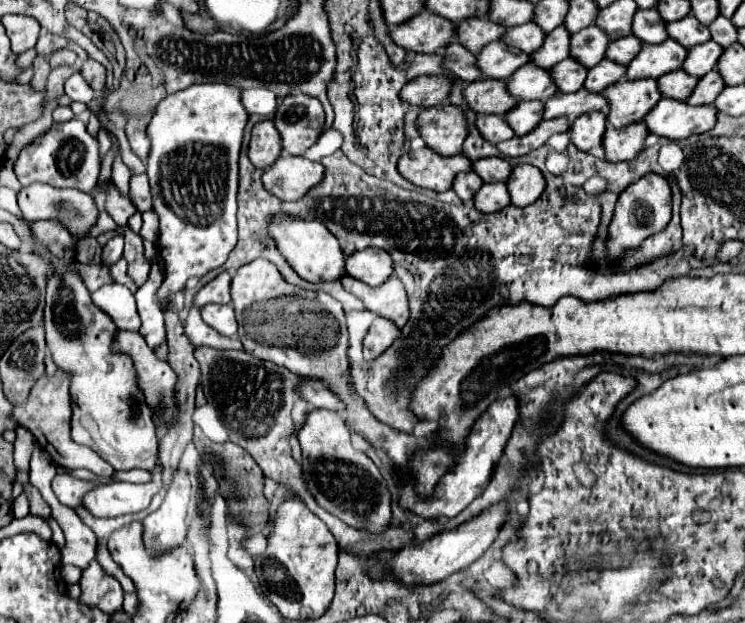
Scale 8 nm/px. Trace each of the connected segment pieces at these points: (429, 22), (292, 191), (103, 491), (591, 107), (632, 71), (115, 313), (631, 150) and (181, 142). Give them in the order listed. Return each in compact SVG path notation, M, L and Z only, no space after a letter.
M425 9L419 13L419 17L413 17L407 23L395 27L391 31L391 37L395 37L395 43L409 51L435 53L437 49L443 49L451 43L455 31L455 23Z
M279 157L261 179L271 195L281 201L295 201L323 179L323 165L305 157Z
M159 465L151 473L153 481L145 485L135 483L119 483L113 481L99 489L93 489L85 495L85 509L95 517L119 517L129 513L139 513L149 507L151 497L161 491L159 483Z
M579 89L575 93L555 93L551 99L545 101L545 115L543 119L553 117L569 117L575 119L589 111L609 111L607 97L603 93L593 93L589 89Z
M667 39L659 45L647 45L641 49L641 53L627 65L627 79L645 79L661 75L669 71L677 71L683 67L687 59L687 47L683 47L675 39Z
M119 283L103 285L93 293L93 303L101 311L105 311L119 329L139 331L141 321L135 307L135 297L125 285Z
M643 121L631 123L631 125L621 127L621 129L607 127L605 137L603 137L605 159L607 161L631 161L631 159L635 159L643 151L647 137L649 137L649 129Z
M227 83L191 85L165 97L155 109L151 125L147 127L151 141L147 175L153 193L153 211L159 215L159 257L165 263L165 281L159 289L161 307L185 287L189 277L203 277L207 271L221 267L237 243L237 161L247 119L241 89Z

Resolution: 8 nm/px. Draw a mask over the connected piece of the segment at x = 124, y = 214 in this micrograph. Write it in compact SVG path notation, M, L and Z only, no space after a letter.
M111 185L109 187L109 193L107 193L107 201L105 201L105 207L107 207L107 213L113 217L113 221L119 225L119 227L125 227L127 225L127 219L137 211L127 199L119 197L119 191Z

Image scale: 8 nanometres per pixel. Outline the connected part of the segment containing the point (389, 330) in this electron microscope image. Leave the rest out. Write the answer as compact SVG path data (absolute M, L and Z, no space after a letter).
M377 317L369 329L369 333L363 339L363 357L365 359L377 359L383 351L387 351L397 339L399 339L399 329L395 323Z

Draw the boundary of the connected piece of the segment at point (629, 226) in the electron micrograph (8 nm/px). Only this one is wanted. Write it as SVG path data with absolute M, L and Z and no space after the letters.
M647 173L631 187L627 187L615 205L615 215L609 227L609 241L607 251L611 257L621 255L623 249L637 247L645 237L659 233L671 221L671 189L665 177L657 173Z

